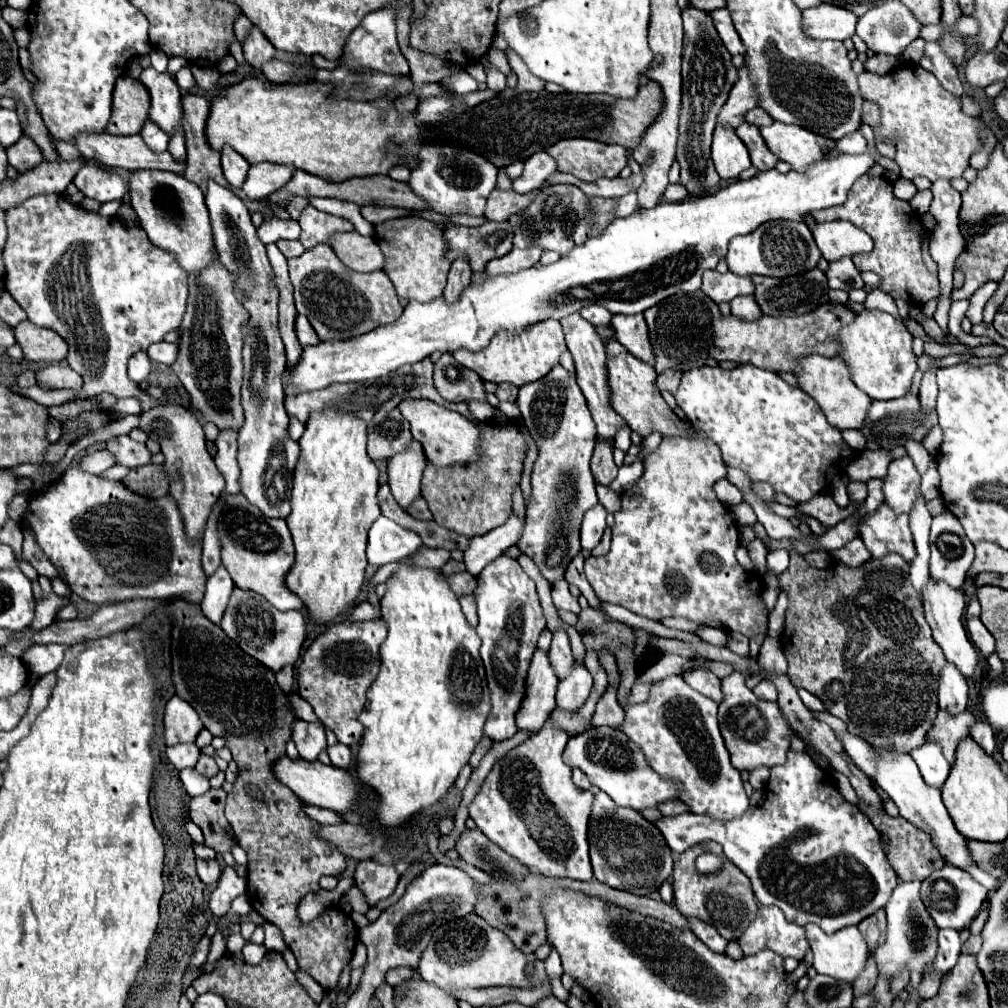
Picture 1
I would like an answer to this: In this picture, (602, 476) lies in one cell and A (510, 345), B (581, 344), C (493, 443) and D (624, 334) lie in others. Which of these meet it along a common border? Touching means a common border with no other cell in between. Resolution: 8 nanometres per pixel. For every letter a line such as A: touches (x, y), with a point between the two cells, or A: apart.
A: apart
B: touches (604, 438)
C: apart
D: apart

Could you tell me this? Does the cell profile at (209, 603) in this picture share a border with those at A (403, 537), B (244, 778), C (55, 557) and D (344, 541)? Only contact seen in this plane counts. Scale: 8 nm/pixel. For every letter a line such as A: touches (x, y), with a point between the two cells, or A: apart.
A: apart
B: touches (207, 617)
C: touches (204, 591)
D: apart

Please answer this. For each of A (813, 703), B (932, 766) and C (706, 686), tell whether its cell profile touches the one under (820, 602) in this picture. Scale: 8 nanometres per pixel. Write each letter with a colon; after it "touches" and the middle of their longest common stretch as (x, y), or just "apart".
A: touches (813, 695)
B: touches (918, 746)
C: apart

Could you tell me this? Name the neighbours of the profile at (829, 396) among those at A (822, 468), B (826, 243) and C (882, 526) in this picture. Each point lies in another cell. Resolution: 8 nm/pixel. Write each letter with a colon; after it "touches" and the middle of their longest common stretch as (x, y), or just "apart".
A: touches (819, 407)
B: apart
C: apart

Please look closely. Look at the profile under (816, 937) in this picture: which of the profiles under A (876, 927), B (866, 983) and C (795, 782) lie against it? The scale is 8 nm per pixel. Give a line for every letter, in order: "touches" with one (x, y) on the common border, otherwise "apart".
A: touches (863, 937)
B: touches (863, 970)
C: touches (826, 931)

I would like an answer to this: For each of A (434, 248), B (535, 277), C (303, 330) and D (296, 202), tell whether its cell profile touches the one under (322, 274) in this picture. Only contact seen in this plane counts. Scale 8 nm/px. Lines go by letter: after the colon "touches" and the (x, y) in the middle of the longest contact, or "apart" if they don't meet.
A: touches (391, 283)
B: touches (364, 333)
C: touches (311, 325)
D: apart

